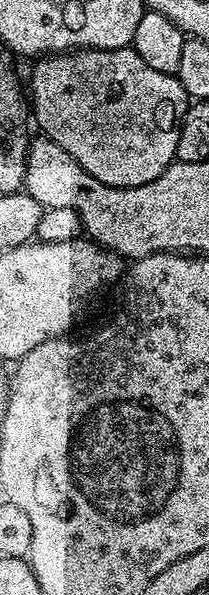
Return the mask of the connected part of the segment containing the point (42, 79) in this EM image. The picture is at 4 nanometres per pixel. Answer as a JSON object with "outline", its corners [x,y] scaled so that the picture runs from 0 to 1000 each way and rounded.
{"outline":[[[622,79],[603,82],[368,82],[321,89],[211,92],[158,109],[172,111],[153,116],[144,190],[163,198],[167,208],[172,203],[191,208],[187,222],[206,229],[239,232],[258,240],[278,240],[278,247],[297,247],[297,254],[335,259],[411,289],[450,294],[450,301],[469,301],[488,308],[541,311],[569,318],[660,314],[665,311],[718,308],[737,301],[756,301],[756,294],[775,294],[775,287],[794,287],[804,279],[842,271],[861,208],[900,185],[909,165],[895,153],[871,146],[871,139],[837,126],[780,123],[775,119],[737,119],[737,113],[713,113],[703,106],[679,106],[679,99]]]}

